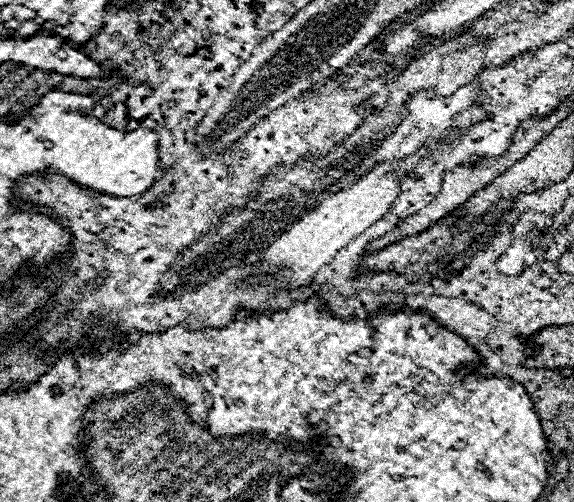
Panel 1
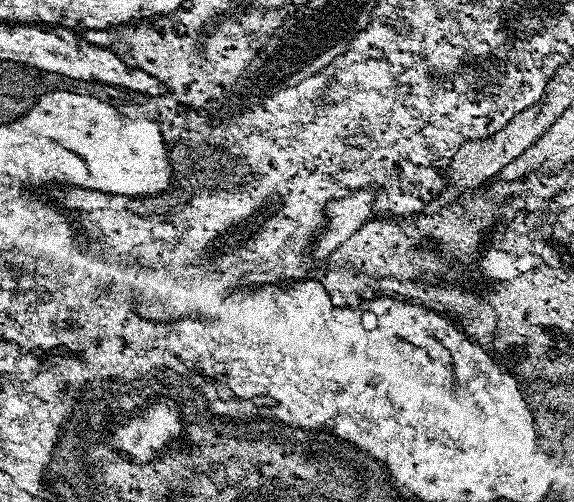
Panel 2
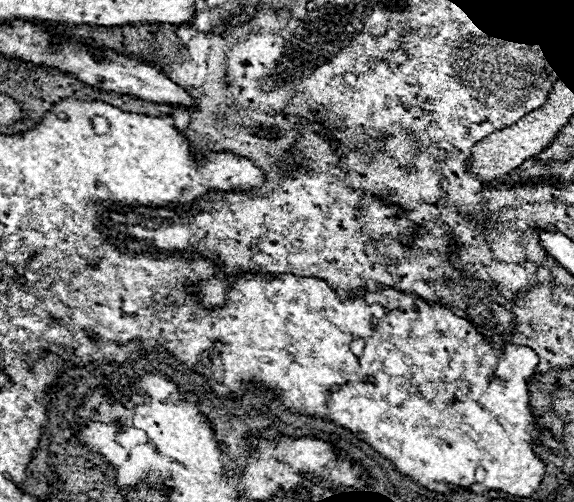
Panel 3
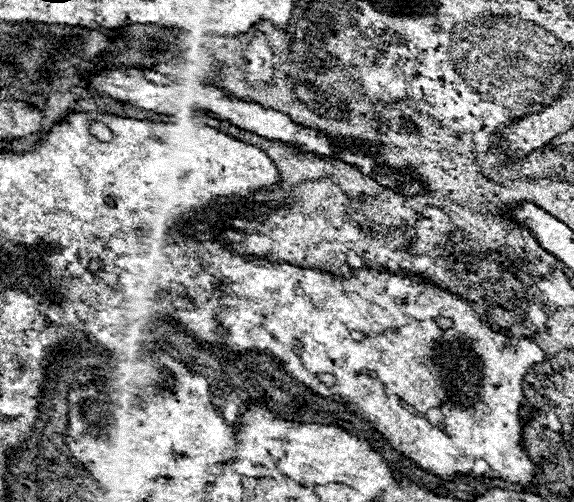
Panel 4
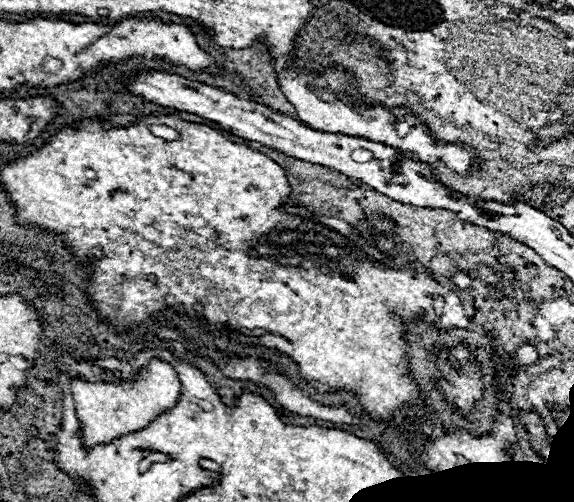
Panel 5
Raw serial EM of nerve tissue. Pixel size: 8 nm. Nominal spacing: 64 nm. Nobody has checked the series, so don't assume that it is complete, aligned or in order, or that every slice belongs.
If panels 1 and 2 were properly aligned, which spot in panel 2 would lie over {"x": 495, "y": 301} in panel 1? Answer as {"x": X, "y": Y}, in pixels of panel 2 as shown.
{"x": 489, "y": 298}

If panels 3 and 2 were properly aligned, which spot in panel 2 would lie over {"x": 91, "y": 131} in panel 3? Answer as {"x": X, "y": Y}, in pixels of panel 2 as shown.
{"x": 85, "y": 128}

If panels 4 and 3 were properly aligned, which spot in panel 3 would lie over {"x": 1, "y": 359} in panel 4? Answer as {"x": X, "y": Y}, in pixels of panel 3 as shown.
{"x": 2, "y": 352}

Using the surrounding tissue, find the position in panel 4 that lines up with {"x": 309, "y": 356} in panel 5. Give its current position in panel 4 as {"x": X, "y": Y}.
{"x": 310, "y": 349}

